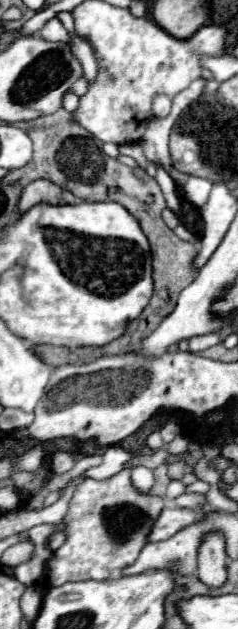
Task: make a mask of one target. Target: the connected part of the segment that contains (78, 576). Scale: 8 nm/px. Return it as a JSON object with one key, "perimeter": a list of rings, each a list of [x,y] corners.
{"perimeter":[[[129,469],[103,481],[87,477],[75,487],[69,511],[61,521],[67,539],[47,561],[49,583],[63,585],[67,581],[107,579],[111,573],[129,567],[147,545],[147,537],[163,507],[163,497],[141,493],[133,487]]]}

